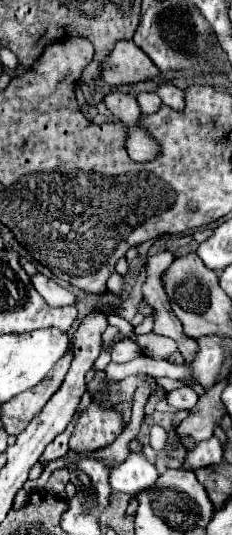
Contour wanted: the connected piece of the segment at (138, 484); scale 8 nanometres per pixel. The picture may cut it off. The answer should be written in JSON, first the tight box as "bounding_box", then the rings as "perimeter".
{"bounding_box":[110,452,158,496],"perimeter":[[[132,452],[124,464],[110,468],[110,486],[114,492],[134,496],[154,488],[158,476],[156,466],[150,464],[142,452]]]}

